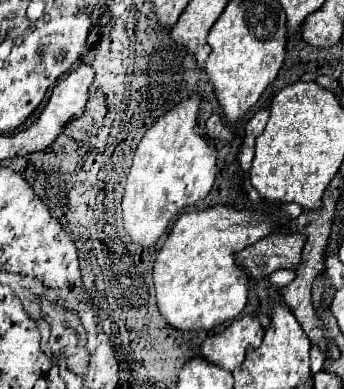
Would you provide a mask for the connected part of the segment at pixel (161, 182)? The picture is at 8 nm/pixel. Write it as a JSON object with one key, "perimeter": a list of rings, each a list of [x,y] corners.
{"perimeter":[[[192,95],[178,103],[172,111],[162,115],[138,143],[122,197],[122,215],[126,217],[126,231],[130,231],[130,239],[140,247],[152,247],[166,231],[168,223],[186,207],[202,201],[214,185],[216,149],[196,131],[198,103],[200,95]]]}

